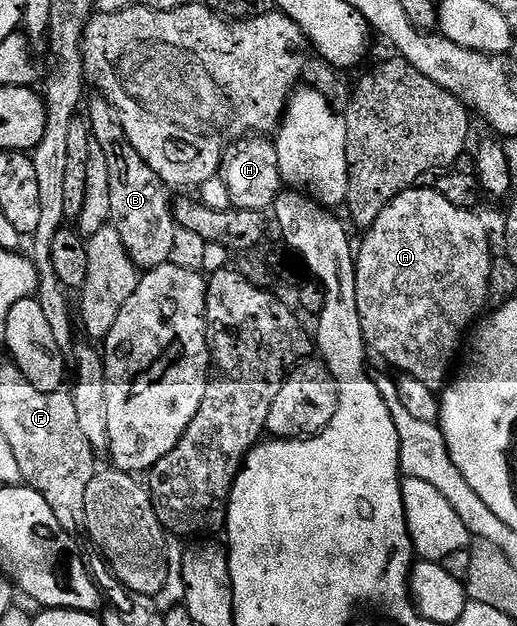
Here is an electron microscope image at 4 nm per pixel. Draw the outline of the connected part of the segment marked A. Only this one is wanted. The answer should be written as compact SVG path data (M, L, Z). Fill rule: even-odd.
M404 190L373 225L366 227L367 235L360 246L358 243L355 254L357 312L361 312L363 339L374 353L376 350L389 365L396 366L400 375L413 376L436 392L444 389L455 353L460 353L465 335L484 313L483 305L489 302L491 238L486 224L475 214L474 209L457 207L436 191Z

